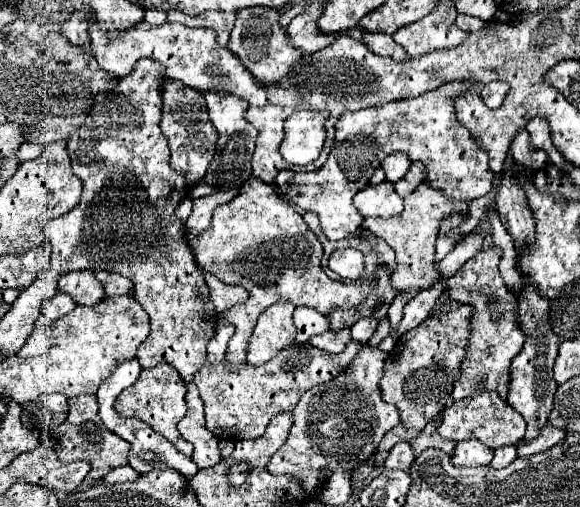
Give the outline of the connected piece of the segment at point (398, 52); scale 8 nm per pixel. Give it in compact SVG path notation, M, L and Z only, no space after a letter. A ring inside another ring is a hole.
M364 31L362 43L364 43L372 53L376 53L376 55L392 57L392 59L396 59L396 61L408 59L408 53L392 39L392 35L382 35L382 33L370 33L370 31Z

